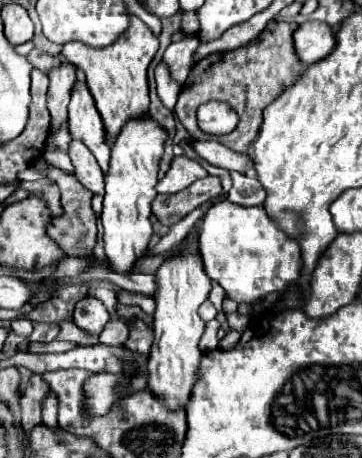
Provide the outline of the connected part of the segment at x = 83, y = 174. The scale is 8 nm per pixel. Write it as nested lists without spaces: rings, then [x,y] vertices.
[[[72,141],[70,143],[70,159],[74,165],[76,179],[94,195],[104,195],[104,175],[100,165],[96,163],[94,155],[86,149],[84,143]]]

